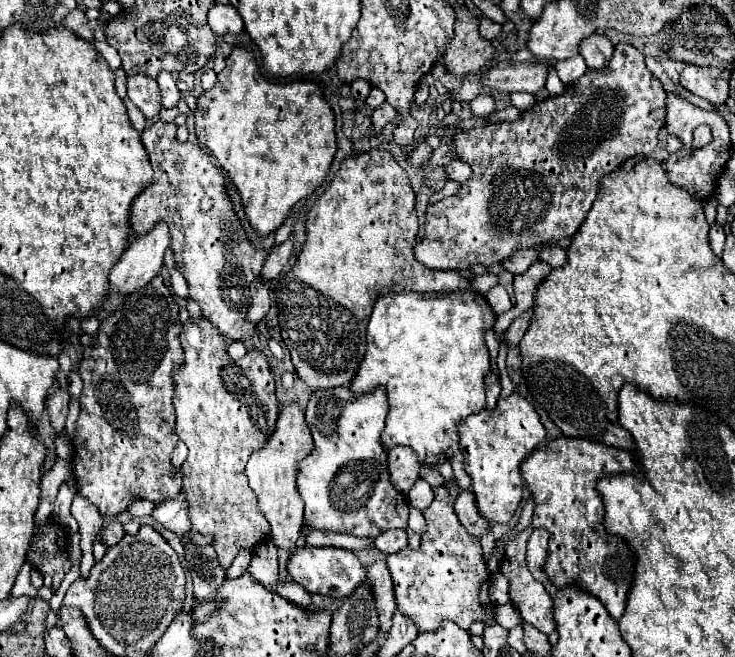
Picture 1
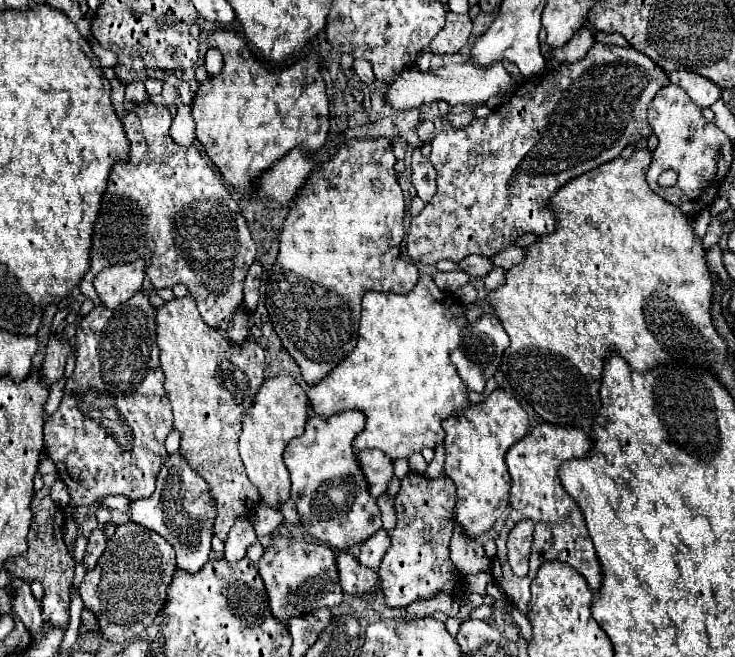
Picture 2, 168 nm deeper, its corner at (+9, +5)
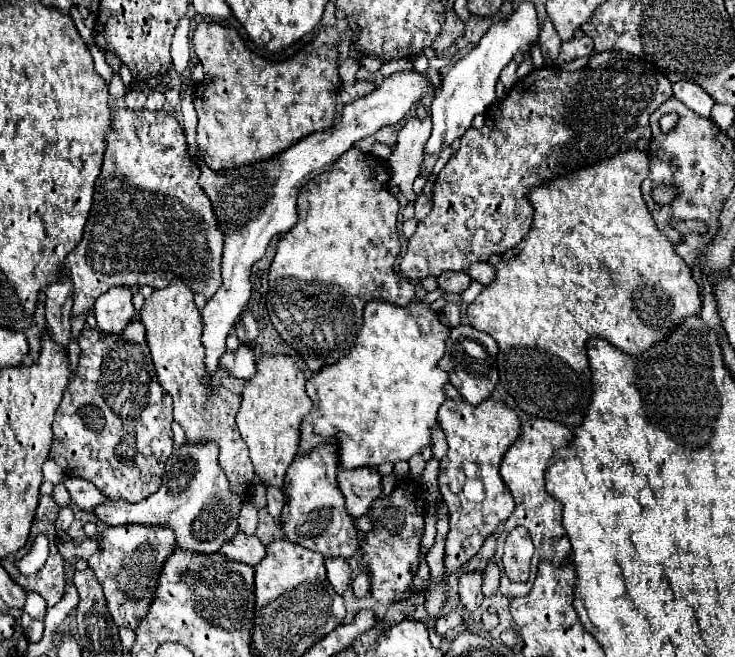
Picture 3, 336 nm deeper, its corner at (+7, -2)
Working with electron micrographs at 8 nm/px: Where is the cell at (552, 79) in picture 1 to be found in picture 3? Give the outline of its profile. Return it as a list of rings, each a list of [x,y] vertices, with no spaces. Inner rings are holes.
[[[522,2],[514,14],[508,16],[508,20],[494,24],[484,38],[478,42],[478,46],[466,54],[462,60],[458,60],[442,78],[442,82],[434,90],[432,98],[432,136],[424,144],[424,154],[438,154],[444,146],[450,146],[456,138],[462,138],[462,134],[472,126],[472,120],[476,114],[484,114],[490,104],[494,104],[496,94],[494,86],[498,82],[500,70],[514,60],[516,52],[530,52],[536,44],[536,38],[540,34],[538,18],[534,4]]]

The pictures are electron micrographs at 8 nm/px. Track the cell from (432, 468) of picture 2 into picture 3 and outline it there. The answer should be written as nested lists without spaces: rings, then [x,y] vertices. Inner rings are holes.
[[[432,428],[432,452],[436,460],[440,460],[446,454],[446,440],[440,428]]]

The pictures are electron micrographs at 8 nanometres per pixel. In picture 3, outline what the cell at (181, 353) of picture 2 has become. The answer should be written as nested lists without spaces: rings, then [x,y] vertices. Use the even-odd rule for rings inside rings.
[[[174,280],[162,290],[154,290],[138,314],[138,320],[146,328],[146,342],[150,346],[150,356],[158,374],[158,382],[172,396],[174,420],[186,432],[188,442],[214,440],[220,444],[220,464],[238,494],[246,494],[252,486],[254,468],[248,458],[246,442],[236,428],[236,414],[240,408],[240,394],[244,380],[234,380],[226,376],[222,368],[216,374],[212,390],[202,382],[204,370],[204,350],[200,342],[202,320],[200,310],[194,304],[194,292],[184,284],[184,280]]]

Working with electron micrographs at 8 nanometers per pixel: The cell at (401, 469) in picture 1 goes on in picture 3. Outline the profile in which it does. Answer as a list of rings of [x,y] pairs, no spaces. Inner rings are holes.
[[[374,468],[338,470],[338,488],[352,518],[366,514],[370,504],[382,494],[382,476]]]

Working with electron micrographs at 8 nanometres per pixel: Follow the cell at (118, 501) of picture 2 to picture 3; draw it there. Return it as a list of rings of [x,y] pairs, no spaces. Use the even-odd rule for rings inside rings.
[[[66,478],[64,484],[72,502],[76,502],[76,506],[82,510],[92,510],[96,504],[102,504],[102,500],[106,500],[106,496],[102,496],[102,492],[98,492],[98,488],[84,478]]]

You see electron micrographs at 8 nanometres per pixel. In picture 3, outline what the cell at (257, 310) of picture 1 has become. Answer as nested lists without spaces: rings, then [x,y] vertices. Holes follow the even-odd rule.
[[[238,346],[238,350],[226,352],[226,354],[222,356],[222,364],[220,364],[220,366],[222,366],[230,376],[234,376],[234,378],[250,380],[250,378],[254,376],[254,372],[256,372],[254,364],[256,364],[256,358],[254,358],[252,348],[242,348],[242,346]]]

